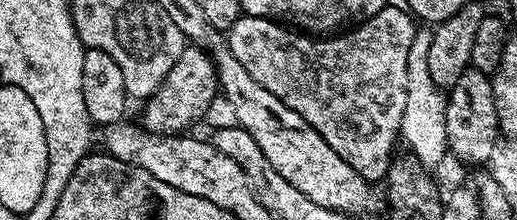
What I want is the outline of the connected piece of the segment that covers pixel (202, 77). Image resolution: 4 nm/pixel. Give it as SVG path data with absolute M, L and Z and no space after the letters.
M192 44L186 45L185 51L175 60L175 68L167 72L163 84L144 103L144 129L151 134L177 136L188 126L193 126L204 119L213 97L219 92L216 66L205 50Z

